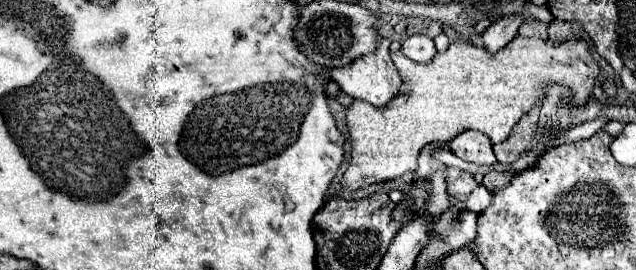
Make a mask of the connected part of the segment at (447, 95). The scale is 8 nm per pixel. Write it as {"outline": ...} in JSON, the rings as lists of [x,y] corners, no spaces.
{"outline":[[[515,36],[505,48],[491,54],[483,46],[475,46],[465,40],[455,40],[449,44],[449,50],[443,54],[435,54],[427,64],[417,64],[403,56],[401,52],[391,54],[393,66],[401,76],[401,88],[397,96],[383,108],[375,108],[369,102],[353,100],[353,104],[345,110],[349,142],[351,142],[351,158],[349,166],[341,178],[341,186],[349,192],[371,186],[375,182],[385,182],[397,178],[405,172],[417,170],[417,154],[429,142],[449,142],[453,136],[465,130],[477,130],[491,138],[493,144],[507,140],[511,128],[519,122],[519,118],[533,108],[541,90],[547,90],[551,84],[559,84],[569,88],[571,104],[585,104],[591,96],[595,76],[599,72],[597,62],[593,60],[587,44],[583,40],[565,40],[561,44],[541,38],[523,38]]]}

